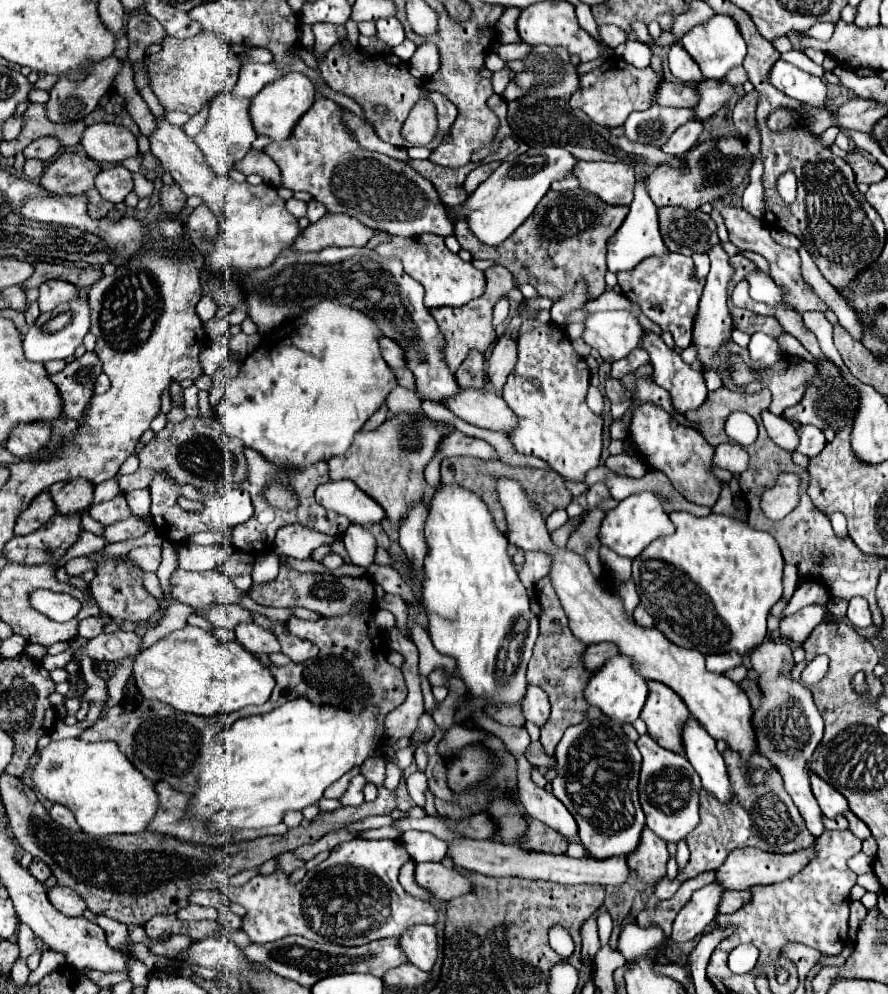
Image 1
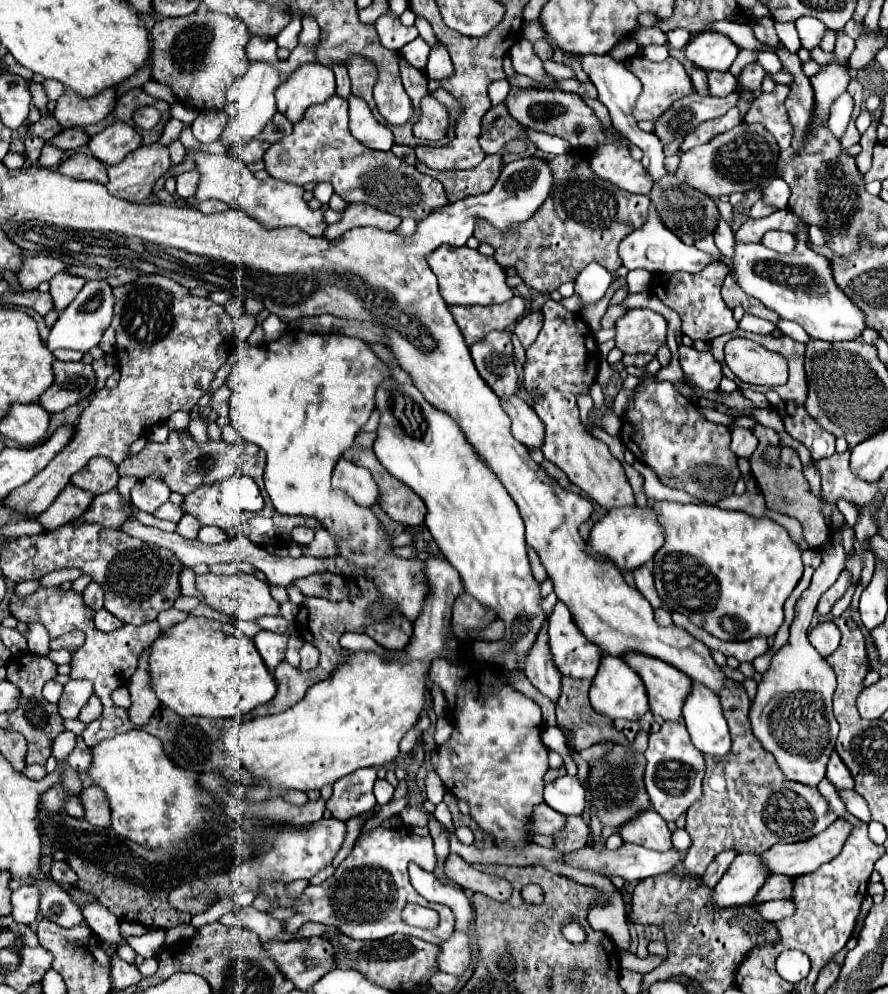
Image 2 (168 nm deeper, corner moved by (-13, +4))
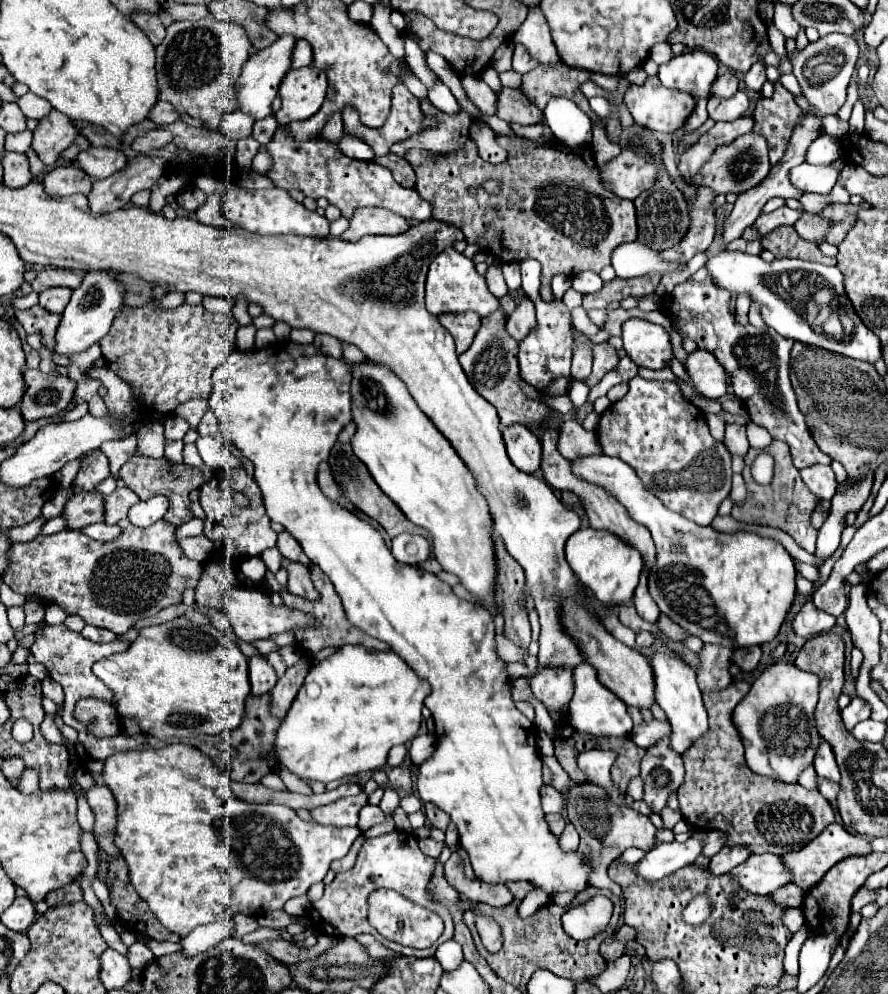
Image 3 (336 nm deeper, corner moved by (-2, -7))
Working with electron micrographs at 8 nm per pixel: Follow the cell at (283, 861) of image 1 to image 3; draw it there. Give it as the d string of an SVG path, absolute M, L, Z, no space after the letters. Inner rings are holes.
M166 745L162 749L144 749L144 751L120 751L116 755L110 755L104 761L104 769L102 769L102 781L106 787L110 787L116 805L118 805L118 823L116 823L116 833L114 833L114 845L116 849L124 855L128 869L130 869L130 881L134 885L134 889L138 891L138 895L148 903L150 911L160 919L160 923L180 935L186 937L194 927L204 925L204 923L214 923L214 921L224 921L224 919L232 919L236 913L244 913L250 917L256 917L264 911L272 911L272 909L282 909L284 903L296 895L304 895L310 885L322 881L330 869L330 863L336 859L342 859L348 849L352 847L352 843L356 841L356 837L360 835L358 827L324 827L318 823L306 823L302 821L292 809L284 807L284 805L252 805L252 803L242 803L240 799L234 797L234 793L228 787L228 773L220 771L214 767L214 763L200 753L194 747L186 747L186 745Z

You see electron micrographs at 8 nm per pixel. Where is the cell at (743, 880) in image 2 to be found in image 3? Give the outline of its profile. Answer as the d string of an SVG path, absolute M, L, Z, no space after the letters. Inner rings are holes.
M750 855L744 863L730 871L730 877L750 895L770 895L778 887L790 883L790 873L778 855Z

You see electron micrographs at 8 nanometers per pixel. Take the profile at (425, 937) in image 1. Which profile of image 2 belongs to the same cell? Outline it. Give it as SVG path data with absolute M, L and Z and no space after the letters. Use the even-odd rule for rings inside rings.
M455 932L447 944L439 946L439 970L461 976L471 966L471 940L467 934Z

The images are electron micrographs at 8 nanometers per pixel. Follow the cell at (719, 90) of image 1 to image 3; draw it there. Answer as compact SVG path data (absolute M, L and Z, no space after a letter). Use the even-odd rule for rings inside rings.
M762 61L754 63L754 65L748 69L748 73L742 73L742 75L740 75L740 79L742 79L742 83L744 83L744 87L746 87L748 91L760 91L762 85L764 85L764 81L766 81L764 63L762 63Z

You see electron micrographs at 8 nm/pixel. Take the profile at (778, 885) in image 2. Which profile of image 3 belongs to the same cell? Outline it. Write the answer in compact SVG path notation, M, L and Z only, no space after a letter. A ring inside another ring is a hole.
M794 883L780 887L776 893L770 893L770 899L780 907L800 907L802 897L804 897L804 891L800 887L796 887Z

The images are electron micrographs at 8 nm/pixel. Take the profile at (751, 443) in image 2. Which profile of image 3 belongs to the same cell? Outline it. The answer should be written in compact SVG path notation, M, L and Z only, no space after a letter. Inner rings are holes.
M726 425L724 445L728 447L730 455L740 455L740 457L744 457L746 451L748 451L746 427L742 427L742 425Z

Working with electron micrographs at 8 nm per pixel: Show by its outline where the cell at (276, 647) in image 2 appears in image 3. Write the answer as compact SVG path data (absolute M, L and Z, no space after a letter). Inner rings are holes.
M252 655L248 659L250 663L250 685L252 685L252 695L262 695L270 693L272 687L276 685L278 677L274 667L268 663L266 657L262 655Z

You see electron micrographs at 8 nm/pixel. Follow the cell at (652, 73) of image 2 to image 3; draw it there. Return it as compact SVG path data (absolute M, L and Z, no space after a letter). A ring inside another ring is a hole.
M648 77L644 85L630 85L626 89L624 103L628 105L628 111L638 125L648 127L650 131L658 131L658 133L674 133L678 127L682 127L682 123L688 119L688 115L694 109L692 95L664 87L658 77Z

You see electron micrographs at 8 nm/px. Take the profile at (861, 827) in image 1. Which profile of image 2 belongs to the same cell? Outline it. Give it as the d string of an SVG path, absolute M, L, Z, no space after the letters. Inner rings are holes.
M837 790L837 794L839 794L839 798L845 802L845 808L855 816L855 818L859 818L859 820L863 820L863 822L871 822L871 812L869 812L869 808L867 808L867 802L855 792L855 790Z

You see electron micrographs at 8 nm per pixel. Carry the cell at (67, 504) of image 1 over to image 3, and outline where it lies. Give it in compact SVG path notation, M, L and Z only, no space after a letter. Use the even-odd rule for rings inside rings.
M96 451L94 455L90 455L88 459L82 461L80 471L74 479L74 489L82 489L82 491L96 491L96 487L110 475L108 469L108 459L102 451Z

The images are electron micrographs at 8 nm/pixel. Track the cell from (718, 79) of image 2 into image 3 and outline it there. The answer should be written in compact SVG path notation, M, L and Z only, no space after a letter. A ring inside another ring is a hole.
M726 73L726 77L718 77L716 83L712 83L712 91L710 95L716 95L716 97L722 97L722 99L728 99L732 97L736 91L738 91L738 77L734 73Z

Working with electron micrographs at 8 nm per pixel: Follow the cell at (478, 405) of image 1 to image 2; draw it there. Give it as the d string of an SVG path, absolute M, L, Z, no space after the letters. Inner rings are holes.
M519 396L503 400L503 410L509 414L513 426L513 436L527 448L541 448L545 438L545 424L539 420L535 410L523 402Z

